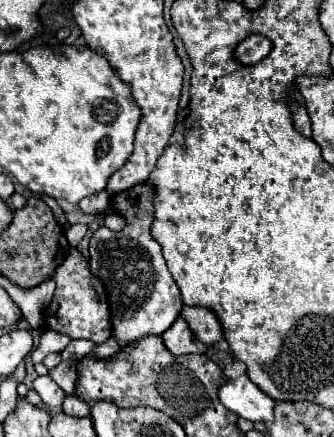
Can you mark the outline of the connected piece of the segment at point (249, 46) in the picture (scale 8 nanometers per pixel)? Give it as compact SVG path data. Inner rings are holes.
M248 36L242 44L238 44L234 56L240 64L256 64L262 58L266 58L270 52L270 40L264 36Z

